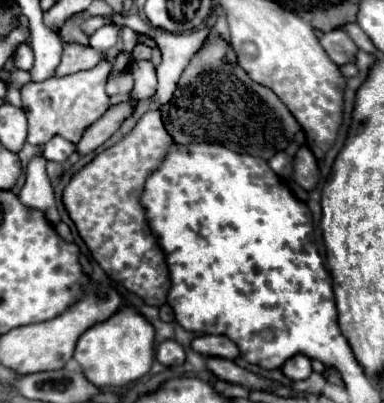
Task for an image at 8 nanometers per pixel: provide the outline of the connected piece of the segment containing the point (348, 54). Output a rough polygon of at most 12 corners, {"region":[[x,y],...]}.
{"region":[[343,29],[325,33],[321,45],[337,65],[353,63],[357,45]]}

